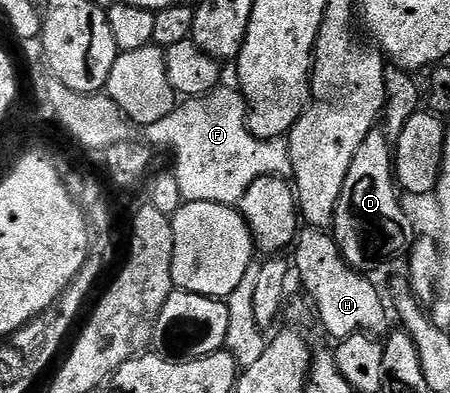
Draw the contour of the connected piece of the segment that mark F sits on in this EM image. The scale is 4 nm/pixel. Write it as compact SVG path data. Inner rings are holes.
M227 84L200 98L181 101L170 116L162 116L158 124L146 127L146 134L149 146L165 146L176 157L174 173L184 202L236 206L254 180L292 173L287 141L254 136L248 130L244 95Z

